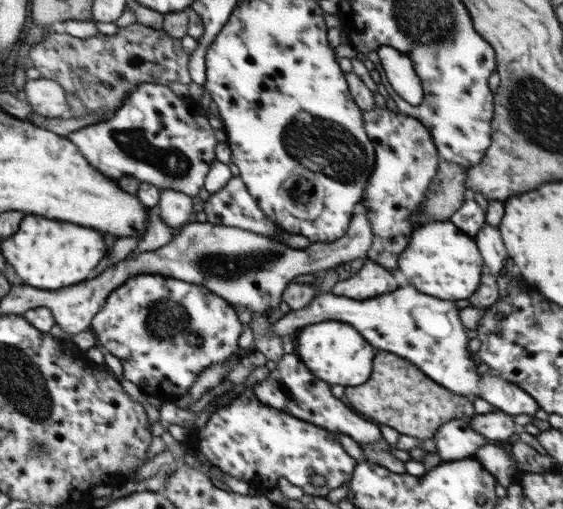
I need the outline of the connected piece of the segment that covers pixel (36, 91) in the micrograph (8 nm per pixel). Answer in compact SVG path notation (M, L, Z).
M29 79L24 86L24 94L33 111L45 117L63 117L71 111L67 93L56 80Z

